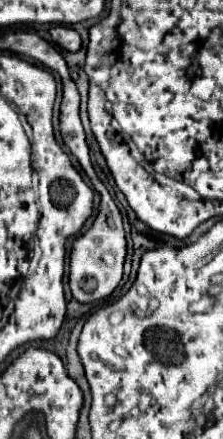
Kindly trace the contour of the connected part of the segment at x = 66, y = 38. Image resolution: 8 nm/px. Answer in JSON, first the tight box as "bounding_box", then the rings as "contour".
{"bounding_box":[51,25,81,51],"contour":[[[55,25],[51,27],[51,39],[55,45],[59,45],[65,51],[79,51],[81,49],[81,37],[75,29],[65,27],[65,25]]]}

